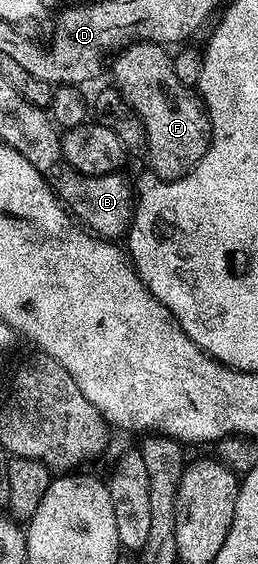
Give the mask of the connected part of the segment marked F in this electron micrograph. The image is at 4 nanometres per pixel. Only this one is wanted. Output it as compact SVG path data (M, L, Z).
M134 42L124 52L124 58L111 59L112 82L144 121L148 141L146 159L152 165L149 166L151 173L161 180L180 178L196 165L208 146L208 111L193 87L178 80L173 55L168 55L165 47L157 46L155 42Z

